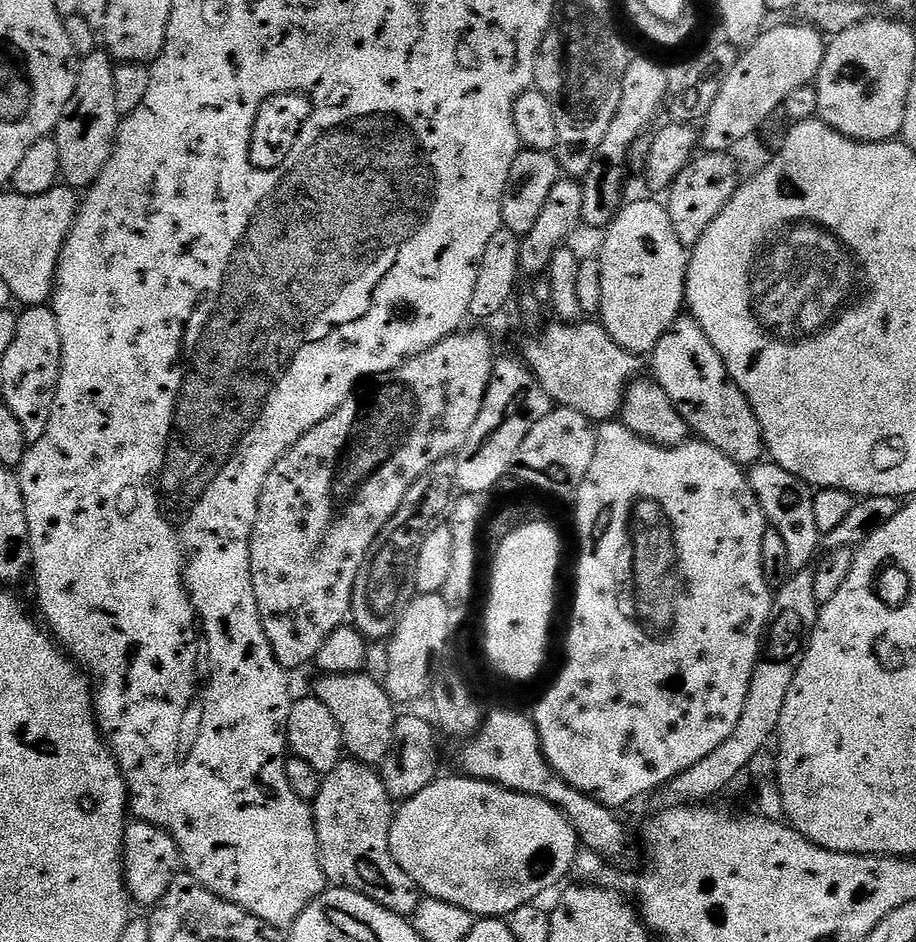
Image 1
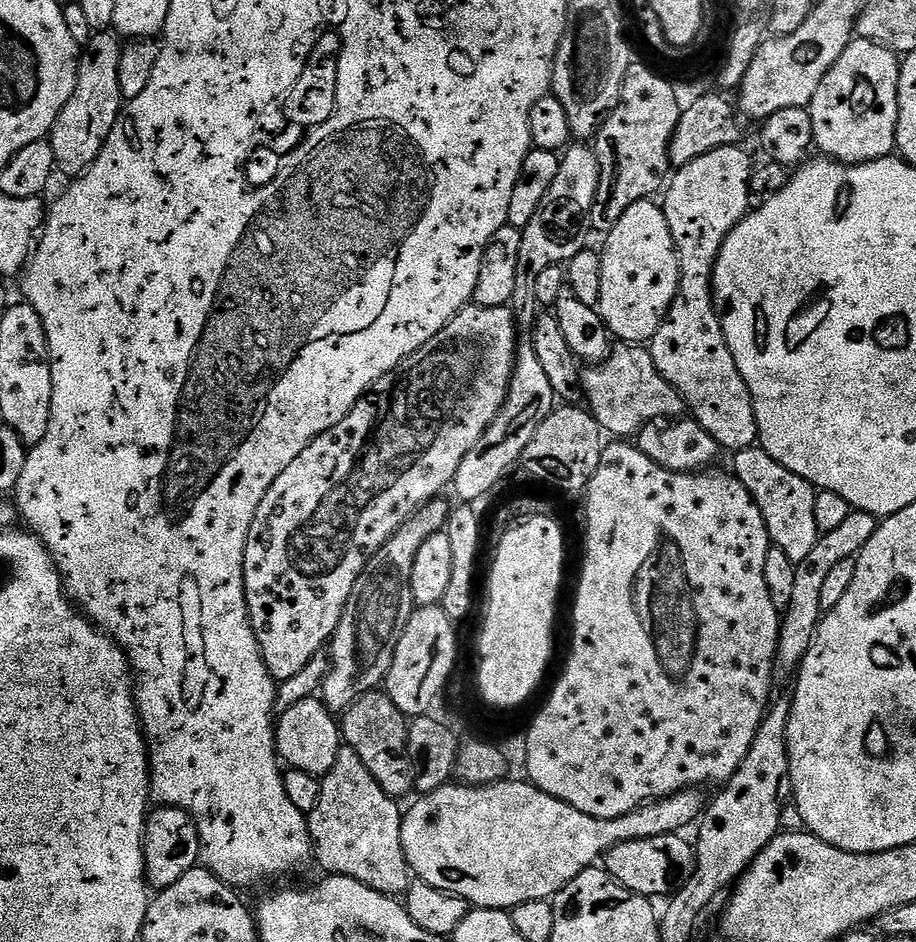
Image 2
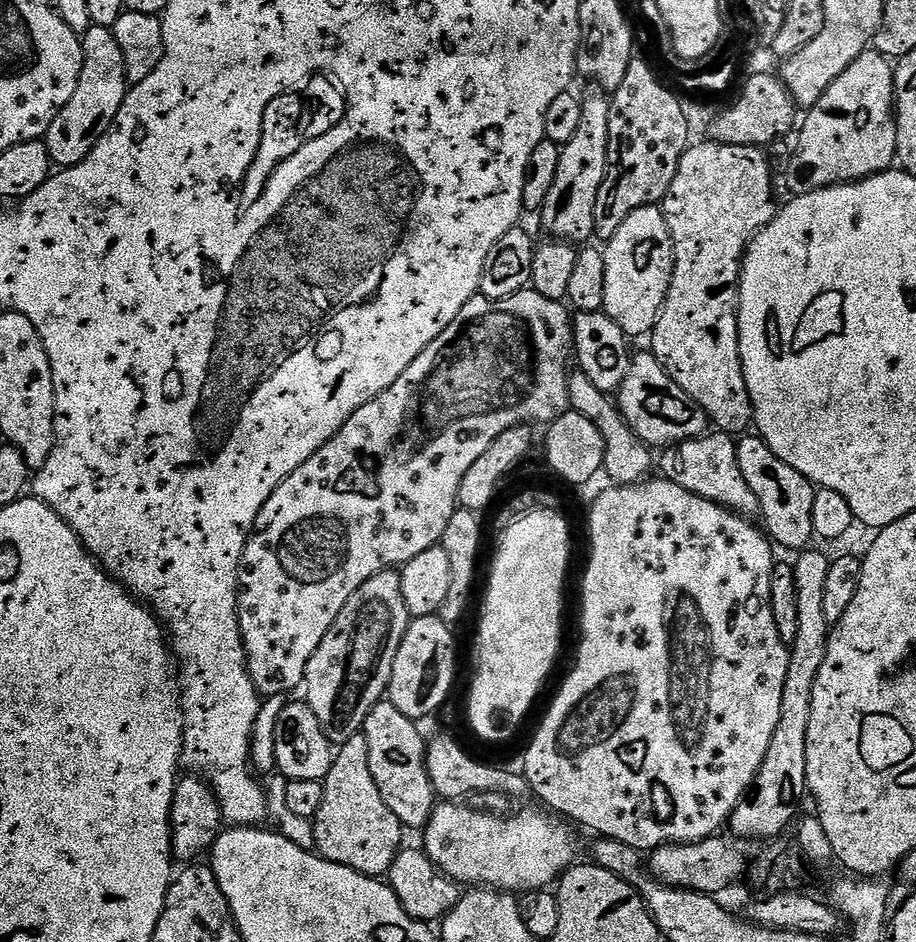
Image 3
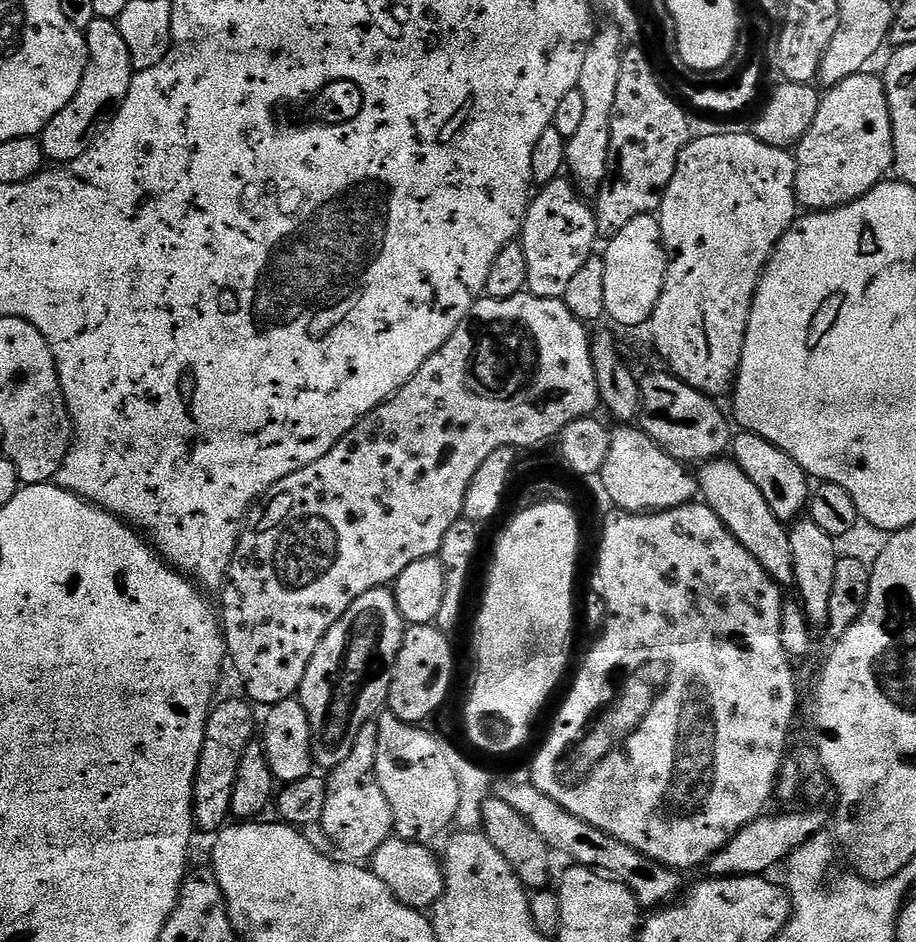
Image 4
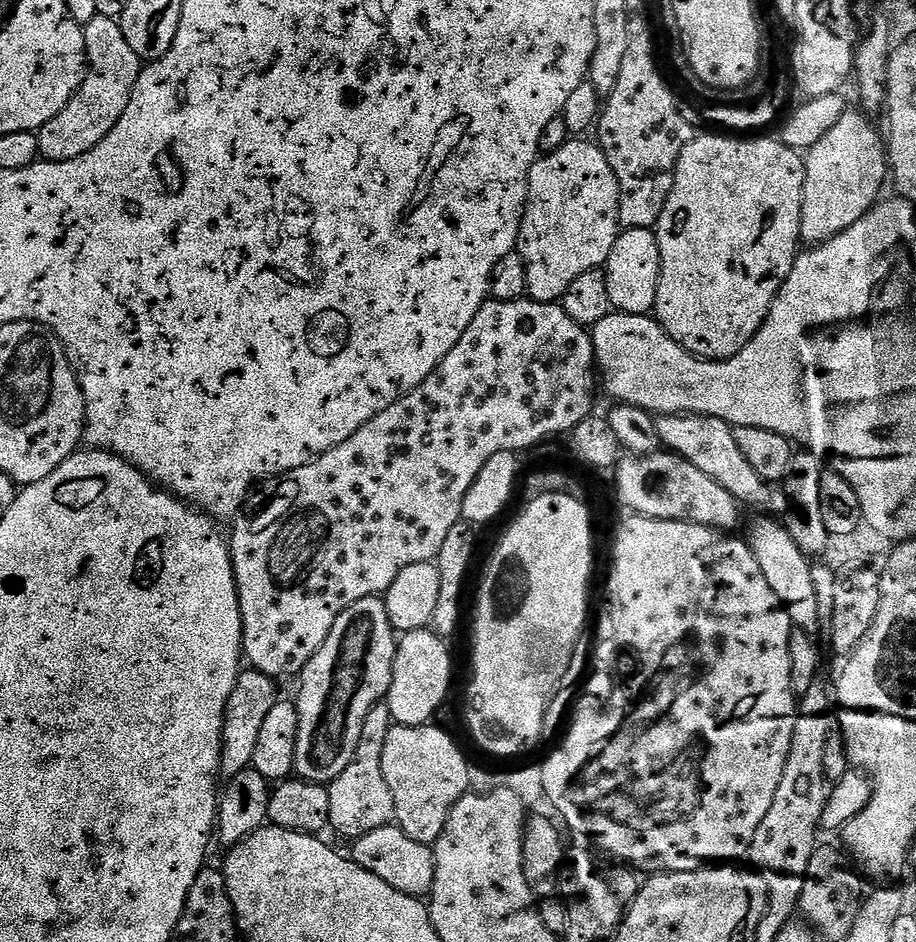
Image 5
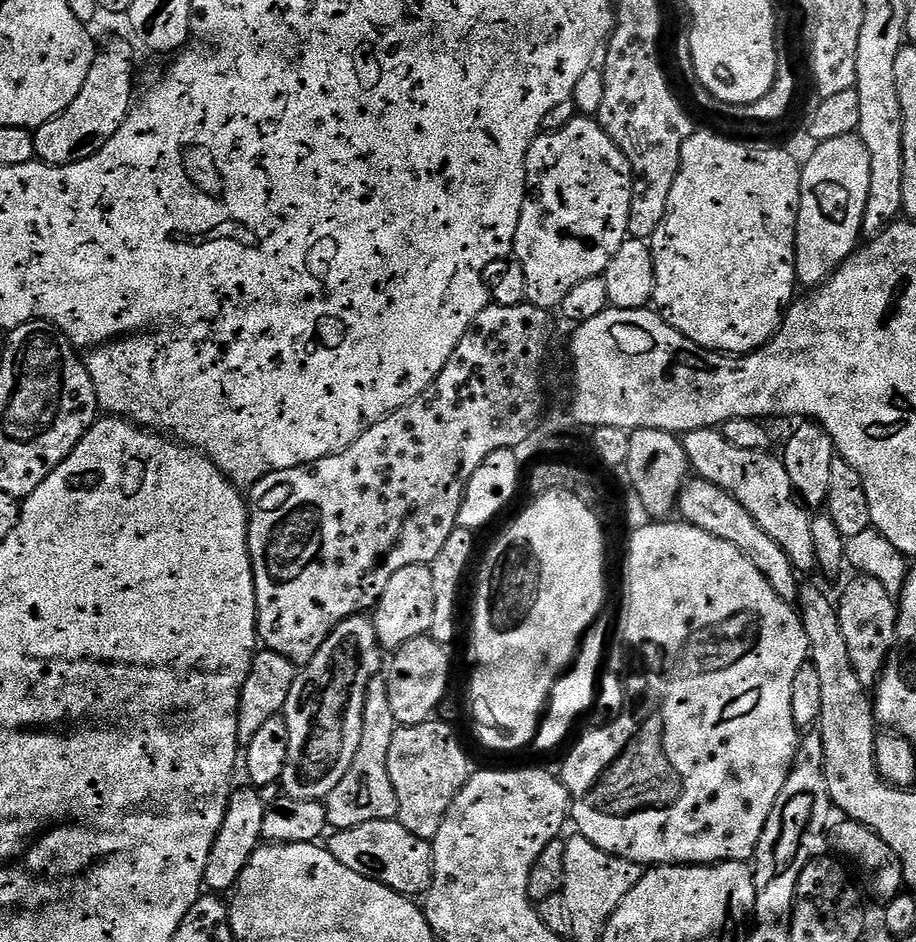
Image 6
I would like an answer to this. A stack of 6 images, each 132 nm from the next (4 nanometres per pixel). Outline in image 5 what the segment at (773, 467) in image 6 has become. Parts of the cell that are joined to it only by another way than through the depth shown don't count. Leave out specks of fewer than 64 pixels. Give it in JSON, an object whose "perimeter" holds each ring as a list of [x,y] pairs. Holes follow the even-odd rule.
{"perimeter":[[[661,416],[656,420],[656,429],[660,435],[660,443],[667,451],[676,453],[690,466],[698,466],[702,474],[710,474],[722,490],[726,490],[741,505],[764,504],[768,500],[769,481],[758,478],[758,472],[750,462],[746,462],[746,454],[738,450],[738,442],[734,442],[732,425],[722,422],[722,418],[709,416]]]}

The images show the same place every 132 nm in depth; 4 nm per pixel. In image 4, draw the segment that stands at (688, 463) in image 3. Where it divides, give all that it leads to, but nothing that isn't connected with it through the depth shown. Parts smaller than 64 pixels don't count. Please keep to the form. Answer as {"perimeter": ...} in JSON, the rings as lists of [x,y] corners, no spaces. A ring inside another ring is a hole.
{"perimeter":[[[721,458],[719,460],[706,460],[698,468],[698,492],[703,503],[707,504],[714,514],[738,538],[754,558],[758,558],[758,566],[766,570],[766,574],[774,583],[781,586],[794,585],[794,557],[790,555],[790,538],[785,521],[779,520],[770,510],[770,505],[766,498],[762,498],[758,486],[742,474],[742,470],[736,465],[736,461],[731,458]]]}

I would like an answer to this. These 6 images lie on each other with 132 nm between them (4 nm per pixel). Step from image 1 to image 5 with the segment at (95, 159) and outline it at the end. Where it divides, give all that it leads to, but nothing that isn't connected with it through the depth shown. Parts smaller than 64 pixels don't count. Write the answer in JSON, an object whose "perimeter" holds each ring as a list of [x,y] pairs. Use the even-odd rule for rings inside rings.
{"perimeter":[[[96,15],[90,23],[83,25],[88,55],[88,72],[82,86],[70,98],[70,102],[57,116],[50,118],[38,130],[40,156],[54,162],[70,162],[70,158],[82,158],[86,150],[94,150],[122,118],[122,110],[130,102],[130,94],[140,77],[142,61],[126,42],[119,19]]]}

